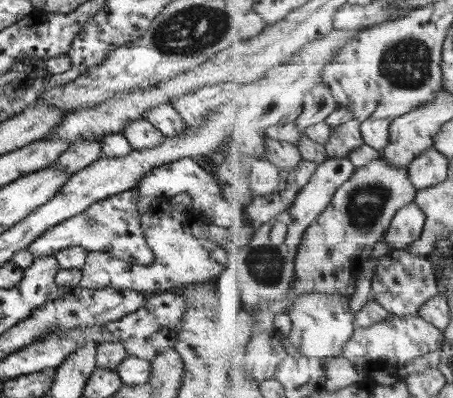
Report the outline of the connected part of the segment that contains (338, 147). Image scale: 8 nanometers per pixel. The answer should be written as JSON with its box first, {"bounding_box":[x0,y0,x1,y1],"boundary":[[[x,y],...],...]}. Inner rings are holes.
{"bounding_box":[325,118,364,158],"boundary":[[[353,118],[343,125],[332,128],[331,137],[325,145],[328,158],[347,158],[356,147],[364,144],[360,128],[361,124],[361,121]]]}

